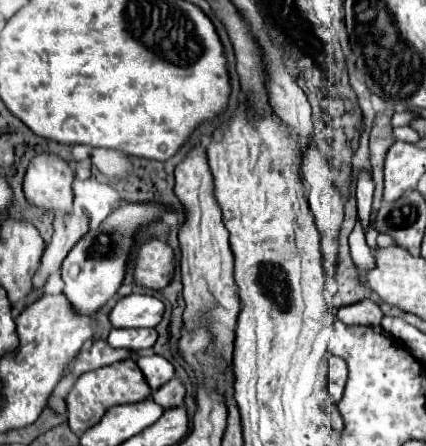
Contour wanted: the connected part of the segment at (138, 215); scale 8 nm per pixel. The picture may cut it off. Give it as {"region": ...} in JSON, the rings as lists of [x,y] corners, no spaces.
{"region":[[[129,203],[125,207],[119,207],[113,211],[95,231],[89,231],[65,257],[61,267],[63,277],[63,293],[71,301],[73,311],[79,315],[93,315],[97,313],[119,289],[123,277],[125,277],[125,261],[131,249],[131,241],[135,231],[155,221],[163,209],[153,203]]]}

